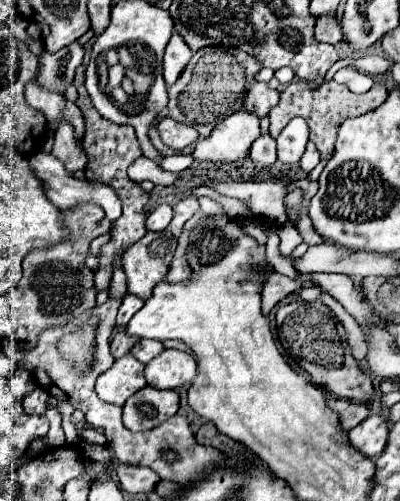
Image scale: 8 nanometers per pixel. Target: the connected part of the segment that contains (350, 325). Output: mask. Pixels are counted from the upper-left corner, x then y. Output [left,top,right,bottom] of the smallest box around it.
[321,290,367,362]

